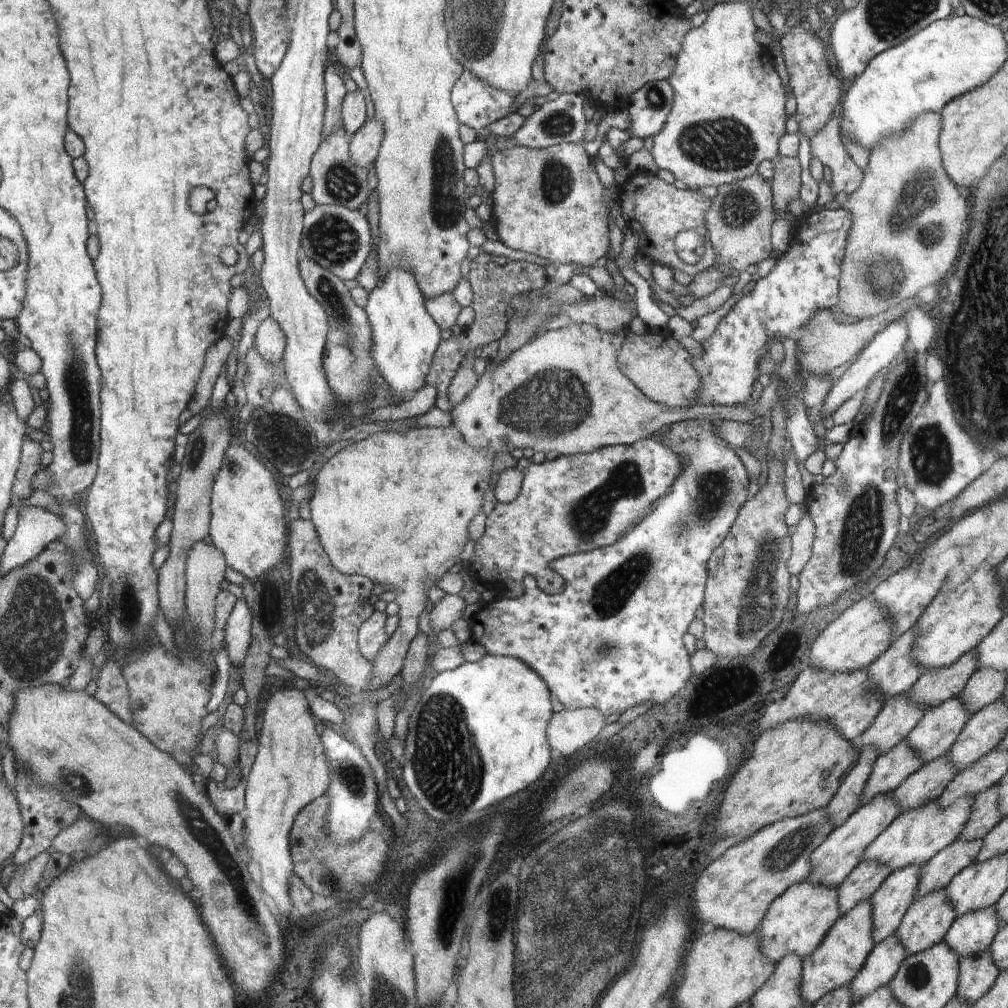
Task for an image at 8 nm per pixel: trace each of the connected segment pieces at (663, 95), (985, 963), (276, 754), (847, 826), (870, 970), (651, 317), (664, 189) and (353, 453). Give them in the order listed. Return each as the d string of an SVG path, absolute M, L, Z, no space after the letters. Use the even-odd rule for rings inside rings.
M668 80L649 81L647 86L632 94L630 116L632 119L630 136L643 141L652 138L662 130L671 112L674 90Z
M984 950L980 956L959 958L959 989L956 996L972 1006L980 1000L996 982L1000 970L994 965L991 950Z
M285 685L270 696L260 728L260 738L255 745L257 754L248 774L247 811L244 816L248 826L248 848L262 873L264 894L278 906L280 914L286 916L292 910L288 880L294 874L290 830L300 810L327 793L330 762L328 752L316 734L314 718L299 685Z
M893 791L877 794L872 800L861 805L841 825L836 826L834 832L828 836L818 849L812 854L813 872L808 878L813 883L824 886L838 887L856 865L863 860L868 846L875 842L875 838L891 825L891 822L901 813L899 802L893 797Z
M896 934L883 938L871 950L866 964L860 969L858 976L849 984L854 999L860 1000L869 992L887 985L894 978L896 971L907 958L902 943Z
M630 260L626 266L622 266L620 269L626 281L636 287L636 317L641 318L650 331L665 330L669 317L651 298L650 285L637 274L634 264L635 260Z
M636 172L630 174L624 183L619 186L620 215L626 222L626 226L632 232L641 236L638 254L651 260L654 264L664 264L672 270L680 270L689 275L703 273L716 262L716 250L712 248L712 242L708 240L707 214L712 208L712 200L706 198L697 189L682 190L676 186L664 182L656 174L648 172ZM682 230L696 230L706 242L704 242L704 256L697 265L688 265L682 262L674 248L674 238Z
M451 425L450 427L416 427L408 432L376 432L360 440L354 444L348 444L346 448L342 448L340 452L336 452L330 460L323 464L318 471L316 478L316 490L314 496L310 500L310 516L311 522L315 524L316 531L319 534L320 543L323 544L324 551L331 558L331 563L334 564L336 570L344 575L361 575L371 579L376 584L394 586L395 604L399 606L400 624L396 628L396 632L390 635L388 644L384 646L384 650L380 650L376 662L372 666L372 689L380 689L388 686L392 679L397 674L401 673L404 660L407 656L412 638L418 634L418 616L422 616L424 612L424 604L426 604L426 588L430 588L430 584L435 585L436 580L440 580L444 576L444 572L456 564L456 558L462 552L462 546L468 538L468 522L478 516L478 512L482 510L482 500L486 490L490 489L490 472L492 472L492 464L494 464L494 450L488 448L473 448L467 446L466 440L462 438L462 432Z

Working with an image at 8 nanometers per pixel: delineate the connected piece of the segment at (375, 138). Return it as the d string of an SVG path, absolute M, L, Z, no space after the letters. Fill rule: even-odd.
M372 118L349 140L349 154L356 168L370 168L379 154L384 139L382 122Z

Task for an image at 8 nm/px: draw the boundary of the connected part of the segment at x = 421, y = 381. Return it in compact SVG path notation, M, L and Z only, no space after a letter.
M390 268L369 293L364 310L374 340L374 346L370 348L372 360L390 390L402 398L392 404L398 406L412 400L417 391L426 386L431 364L440 346L440 327L428 314L426 299L416 279L404 268Z

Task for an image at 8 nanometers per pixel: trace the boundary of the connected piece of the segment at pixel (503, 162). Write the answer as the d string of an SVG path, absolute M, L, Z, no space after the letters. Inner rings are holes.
M573 143L544 149L514 145L502 152L494 152L491 223L502 243L514 250L546 258L555 267L579 266L581 270L586 270L606 255L609 250L608 210L604 204L606 188L599 180L594 158L588 156L583 147Z

